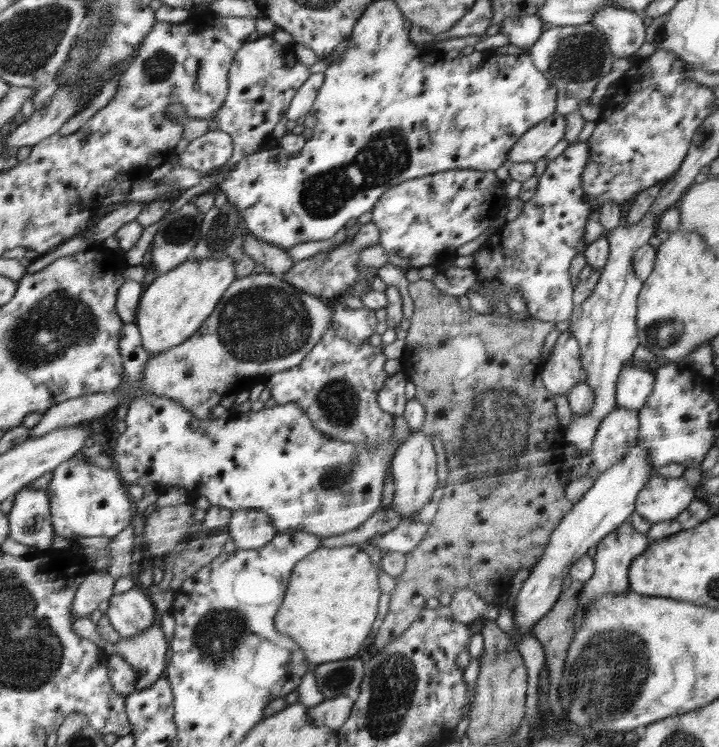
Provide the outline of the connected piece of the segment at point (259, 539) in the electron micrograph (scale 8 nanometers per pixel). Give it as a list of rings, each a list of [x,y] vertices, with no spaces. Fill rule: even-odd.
[[[241,509],[232,511],[228,522],[229,536],[238,549],[257,549],[279,533],[265,511]]]

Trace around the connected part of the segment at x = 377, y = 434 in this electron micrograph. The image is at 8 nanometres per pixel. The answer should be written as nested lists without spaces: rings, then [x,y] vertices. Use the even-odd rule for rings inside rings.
[[[336,299],[330,309],[332,315],[328,327],[312,351],[304,356],[298,366],[278,372],[266,383],[266,386],[270,388],[270,398],[274,398],[278,405],[296,403],[308,414],[310,421],[313,422],[313,428],[326,438],[352,442],[352,444],[360,444],[366,448],[374,448],[378,444],[388,444],[390,440],[394,440],[394,421],[398,420],[398,416],[390,414],[378,406],[378,393],[384,388],[388,374],[384,372],[386,358],[382,354],[383,350],[368,344],[368,338],[372,336],[372,332],[376,328],[374,311],[365,307],[352,310],[341,299]]]

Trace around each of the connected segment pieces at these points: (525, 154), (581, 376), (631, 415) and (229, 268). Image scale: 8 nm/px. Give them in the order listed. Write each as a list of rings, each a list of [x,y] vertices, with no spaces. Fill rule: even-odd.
[[[554,113],[548,119],[535,124],[518,138],[512,150],[508,152],[508,162],[536,162],[552,150],[566,132],[566,119],[560,113]]]
[[[562,332],[552,348],[552,357],[546,362],[542,379],[554,395],[566,396],[576,384],[586,383],[586,369],[582,369],[578,344],[570,332]]]
[[[616,406],[597,431],[591,448],[592,468],[606,472],[640,441],[640,412]]]
[[[234,258],[224,260],[186,260],[172,270],[160,274],[150,284],[135,314],[135,324],[140,330],[141,344],[149,356],[166,353],[178,347],[200,328],[212,315],[220,298],[235,282]]]

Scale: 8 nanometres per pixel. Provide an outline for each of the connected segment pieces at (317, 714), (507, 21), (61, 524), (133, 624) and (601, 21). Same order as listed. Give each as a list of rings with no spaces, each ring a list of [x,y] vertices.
[[[342,695],[330,700],[326,699],[316,705],[316,708],[310,710],[310,718],[314,714],[314,723],[336,730],[348,720],[354,701],[354,695]]]
[[[512,14],[502,20],[499,32],[508,35],[510,43],[516,46],[530,47],[540,38],[543,23],[538,15]]]
[[[81,451],[72,460],[58,466],[48,487],[55,530],[58,535],[74,541],[86,536],[116,536],[130,524],[132,518],[132,504],[120,478],[116,480],[116,469],[100,468],[87,462],[86,457]]]
[[[134,586],[121,594],[112,595],[106,616],[121,638],[132,638],[156,622],[154,602]]]
[[[606,6],[590,23],[606,35],[610,50],[617,58],[634,56],[645,42],[647,27],[638,11],[626,10],[620,6]]]

